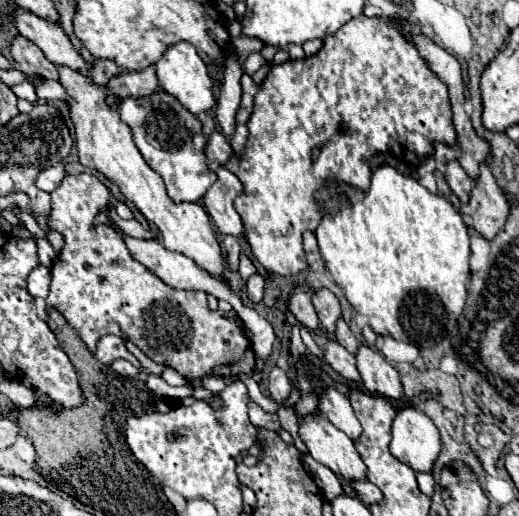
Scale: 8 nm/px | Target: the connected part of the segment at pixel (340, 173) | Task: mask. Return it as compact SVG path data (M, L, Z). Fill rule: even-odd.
M366 16L352 18L344 28L326 36L318 54L274 64L254 98L248 132L242 154L232 154L224 166L244 184L244 192L234 200L234 208L242 218L244 236L254 258L268 272L280 276L298 274L308 266L302 250L302 232L316 230L320 222L322 212L314 200L314 192L326 180L340 180L368 190L368 158L372 154L390 152L406 164L418 166L426 156L432 156L432 140L446 144L456 140L446 86L430 72L416 48L404 40L388 18ZM340 122L348 126L342 134L338 134ZM314 146L322 146L316 156L312 152Z

